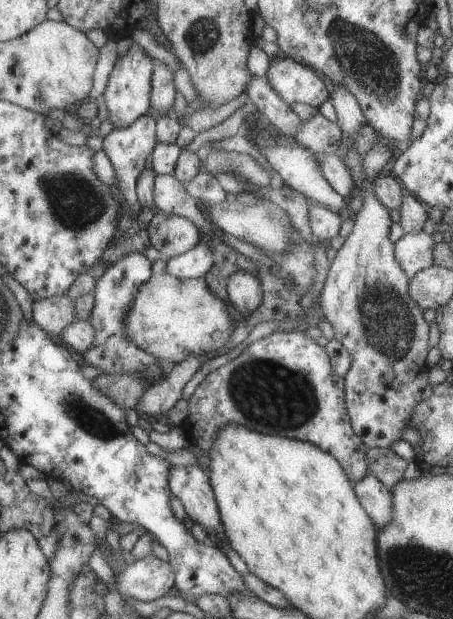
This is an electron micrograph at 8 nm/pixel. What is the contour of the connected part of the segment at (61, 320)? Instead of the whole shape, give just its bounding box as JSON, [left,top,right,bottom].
[32,295,78,335]

